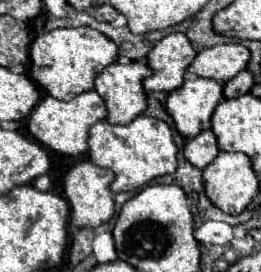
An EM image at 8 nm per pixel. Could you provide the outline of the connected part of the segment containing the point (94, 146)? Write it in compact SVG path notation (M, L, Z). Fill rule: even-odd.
M138 115L126 125L110 125L108 121L98 121L88 131L88 159L100 167L114 171L114 181L110 185L112 193L136 191L160 175L174 173L178 167L176 145L172 141L170 127L154 117Z

